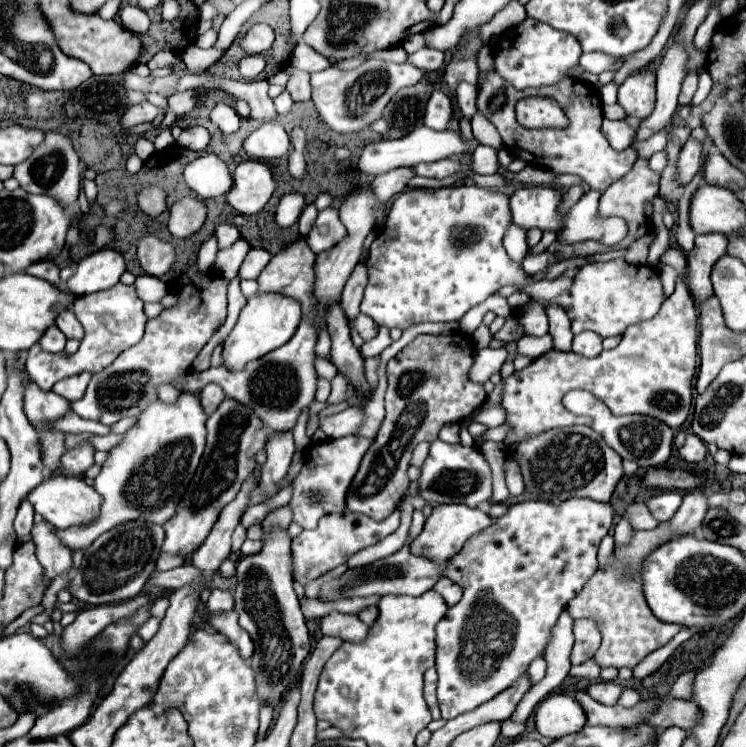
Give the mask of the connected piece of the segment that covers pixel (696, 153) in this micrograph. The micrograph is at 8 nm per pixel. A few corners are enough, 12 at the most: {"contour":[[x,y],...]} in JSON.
{"contour":[[691,136],[677,164],[679,184],[689,184],[701,166],[701,142]]}

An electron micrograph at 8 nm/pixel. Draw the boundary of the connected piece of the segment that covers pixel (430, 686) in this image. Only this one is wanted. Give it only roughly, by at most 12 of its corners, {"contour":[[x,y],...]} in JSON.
{"contour":[[425,672],[425,700],[433,720],[441,718],[437,706],[437,672]]}

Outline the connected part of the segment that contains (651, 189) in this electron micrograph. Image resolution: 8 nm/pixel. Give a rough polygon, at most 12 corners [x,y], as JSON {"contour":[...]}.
{"contour":[[639,158],[601,196],[599,212],[623,218],[621,244],[647,234],[643,206],[659,190],[659,172]]}

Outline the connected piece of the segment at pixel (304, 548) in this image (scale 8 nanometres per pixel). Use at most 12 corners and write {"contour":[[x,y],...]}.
{"contour":[[357,512],[323,516],[291,544],[301,584],[399,526]]}

